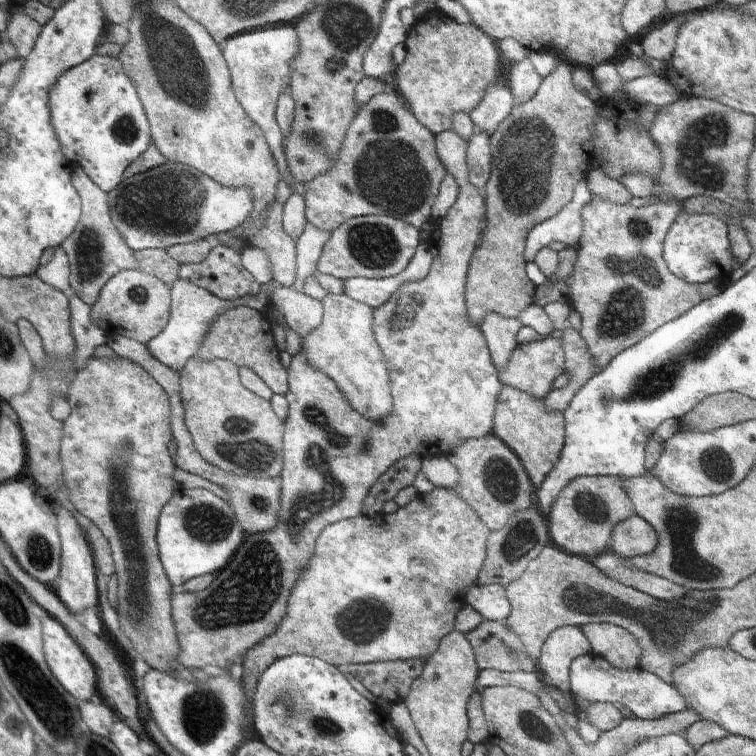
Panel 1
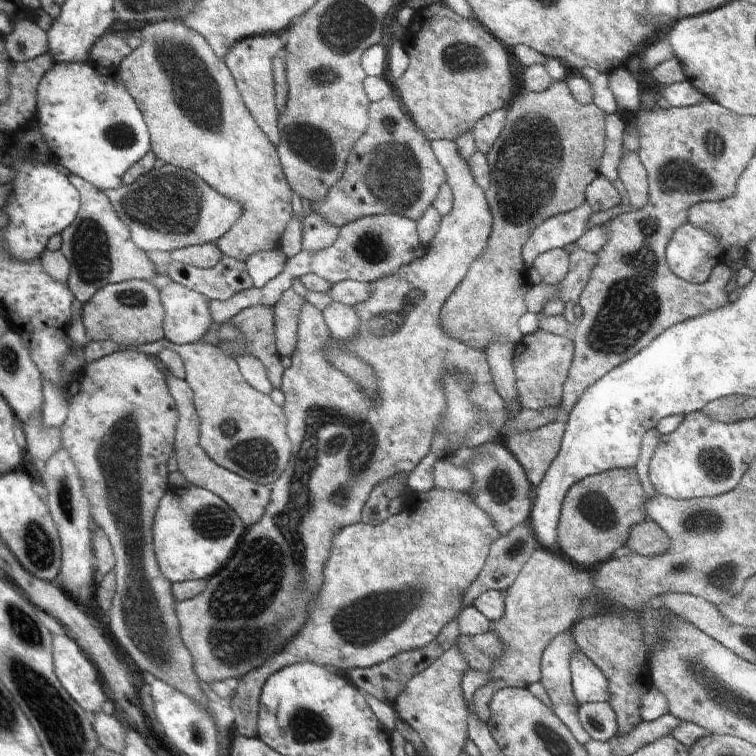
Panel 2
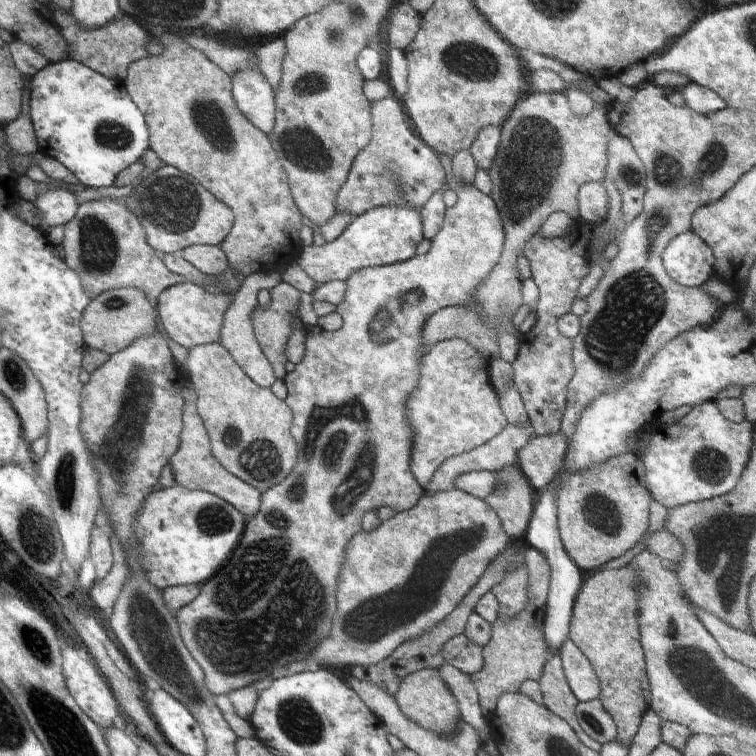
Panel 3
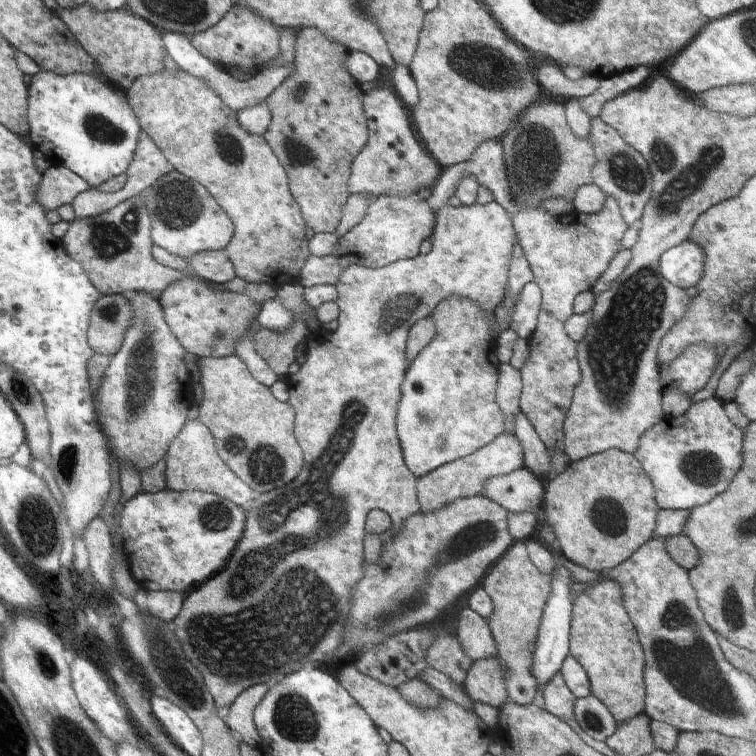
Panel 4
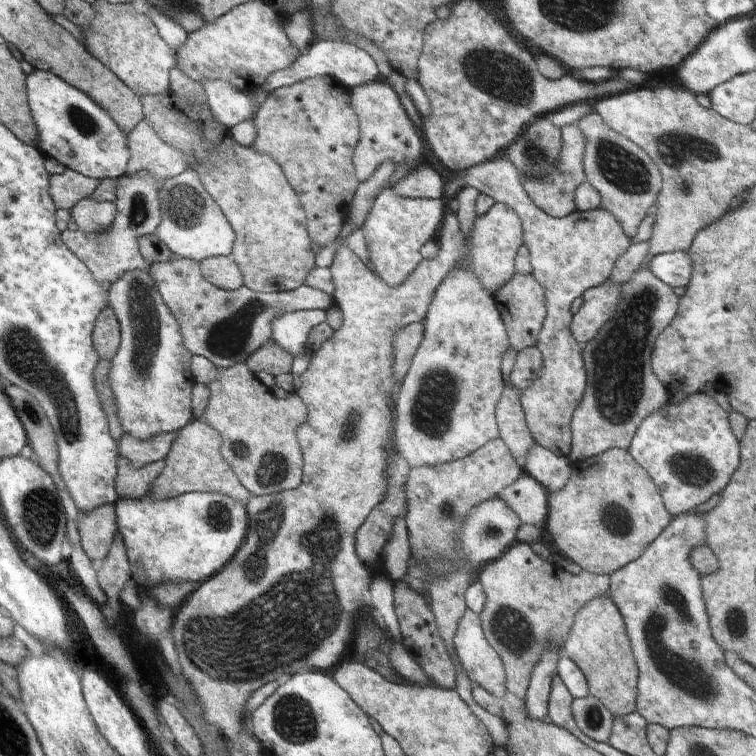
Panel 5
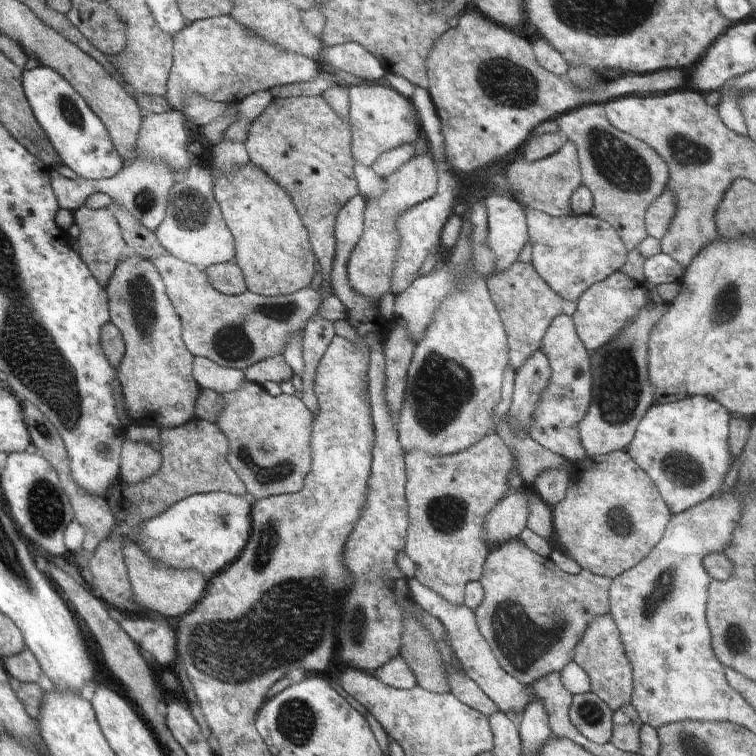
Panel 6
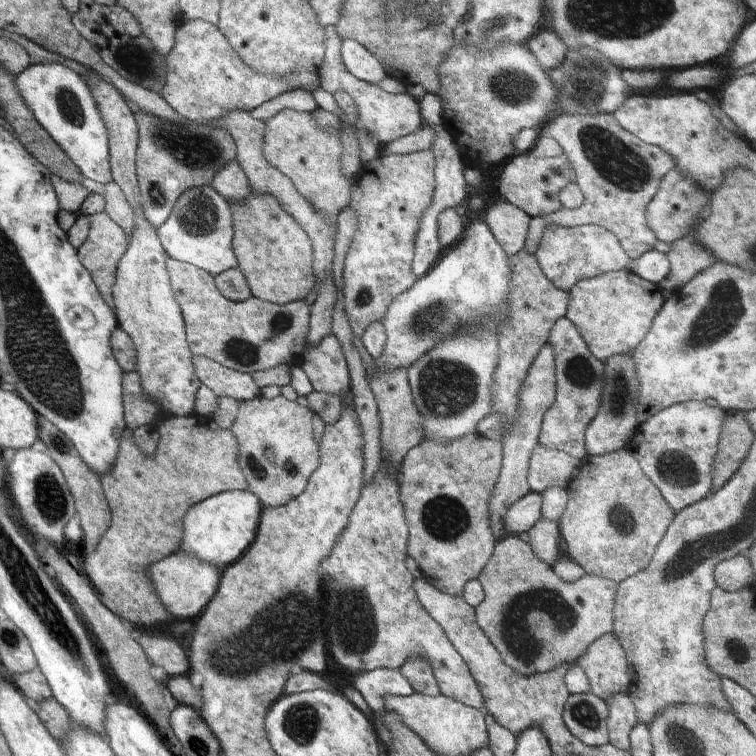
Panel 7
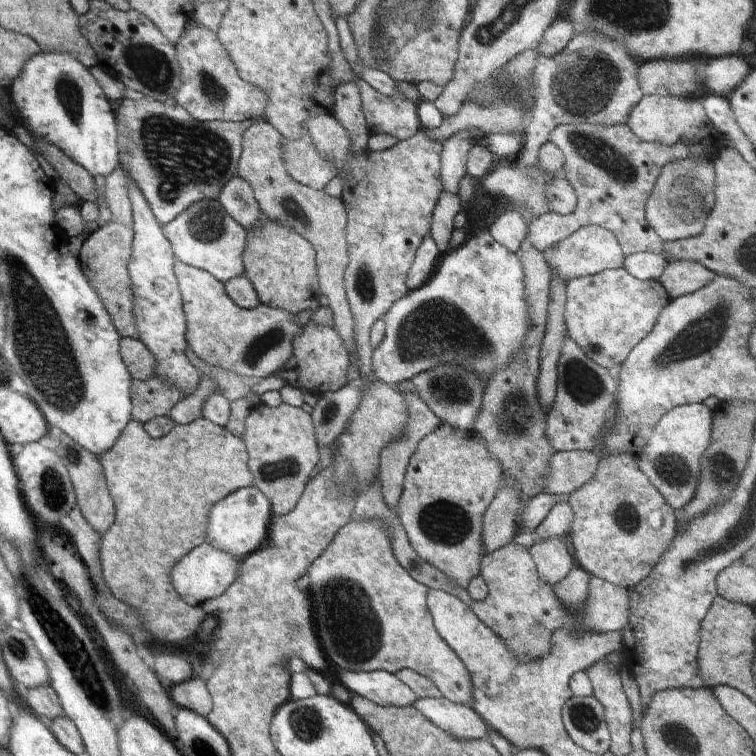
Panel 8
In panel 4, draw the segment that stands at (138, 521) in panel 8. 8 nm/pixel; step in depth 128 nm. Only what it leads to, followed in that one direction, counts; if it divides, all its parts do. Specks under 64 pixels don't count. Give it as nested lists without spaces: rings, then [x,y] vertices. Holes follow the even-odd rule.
[[[199,420],[185,422],[178,436],[170,443],[163,459],[166,463],[165,481],[168,489],[214,493],[226,497],[240,508],[246,508],[248,502],[252,503],[258,498],[258,492],[242,484],[242,480],[232,474],[217,453],[214,435]]]

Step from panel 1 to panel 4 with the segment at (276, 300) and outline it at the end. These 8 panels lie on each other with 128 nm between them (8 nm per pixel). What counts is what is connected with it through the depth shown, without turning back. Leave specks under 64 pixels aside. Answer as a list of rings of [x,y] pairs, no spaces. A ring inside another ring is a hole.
[[[496,201],[485,205],[477,202],[469,207],[453,207],[448,203],[442,205],[442,208],[435,216],[435,227],[431,234],[431,240],[433,249],[428,254],[419,254],[413,259],[399,260],[381,269],[371,269],[366,265],[358,264],[348,265],[340,273],[338,282],[335,284],[335,289],[338,293],[335,303],[339,306],[337,329],[334,332],[310,332],[306,342],[306,362],[300,365],[296,374],[290,374],[285,382],[289,390],[288,403],[295,410],[293,430],[294,436],[296,436],[296,440],[298,440],[298,444],[300,444],[300,448],[304,452],[304,470],[300,472],[300,476],[294,482],[290,482],[290,484],[286,484],[286,486],[282,486],[278,490],[272,490],[268,494],[260,494],[260,498],[256,502],[250,503],[248,510],[245,512],[246,530],[244,530],[244,536],[242,536],[240,544],[237,544],[236,548],[231,552],[225,567],[214,576],[211,576],[206,582],[185,594],[181,611],[173,620],[175,639],[180,643],[183,655],[202,675],[205,687],[212,695],[217,709],[223,706],[230,706],[242,691],[260,684],[260,676],[268,678],[268,682],[270,682],[270,676],[290,674],[294,670],[300,670],[308,662],[312,666],[317,666],[323,662],[326,664],[328,662],[332,663],[341,657],[344,648],[343,636],[345,635],[345,628],[351,609],[351,597],[353,596],[351,590],[364,576],[363,538],[366,535],[365,524],[369,512],[372,509],[380,509],[390,515],[390,528],[378,535],[381,544],[386,544],[392,541],[396,534],[401,532],[403,522],[421,509],[415,487],[417,476],[410,472],[410,469],[404,462],[395,423],[397,406],[401,395],[401,384],[409,367],[405,359],[405,344],[409,330],[418,320],[430,317],[436,305],[450,295],[466,297],[474,301],[490,315],[492,323],[495,323],[494,310],[496,307],[499,307],[500,300],[505,295],[505,286],[509,278],[510,257],[512,256],[514,245],[518,242],[516,231],[508,213]],[[244,610],[246,610],[246,622],[226,622],[226,620],[218,622],[218,618],[222,618],[222,616],[238,616]]]

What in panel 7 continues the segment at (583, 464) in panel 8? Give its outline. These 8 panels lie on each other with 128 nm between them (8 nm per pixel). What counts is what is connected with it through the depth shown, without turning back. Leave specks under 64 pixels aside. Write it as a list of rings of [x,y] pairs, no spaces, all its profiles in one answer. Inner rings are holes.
[[[540,442],[533,448],[528,467],[527,481],[532,491],[536,493],[544,492],[551,487],[565,489],[570,481],[577,479],[580,472],[580,463],[582,460],[567,452],[558,449],[549,449]]]

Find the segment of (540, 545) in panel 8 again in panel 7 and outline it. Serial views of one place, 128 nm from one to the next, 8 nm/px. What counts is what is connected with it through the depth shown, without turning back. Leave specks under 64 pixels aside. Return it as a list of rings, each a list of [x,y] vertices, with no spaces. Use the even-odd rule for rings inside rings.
[[[542,517],[534,526],[529,530],[530,548],[533,553],[548,566],[553,564],[559,559],[558,538],[561,532],[559,526],[551,520]]]

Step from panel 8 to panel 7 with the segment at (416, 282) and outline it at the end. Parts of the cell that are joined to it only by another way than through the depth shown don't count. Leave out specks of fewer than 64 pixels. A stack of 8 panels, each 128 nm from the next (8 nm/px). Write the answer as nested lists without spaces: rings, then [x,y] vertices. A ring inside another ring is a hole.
[[[443,125],[433,126],[435,130],[435,141],[429,152],[435,156],[435,191],[432,197],[432,204],[422,217],[417,235],[415,236],[415,253],[411,267],[416,277],[423,277],[438,261],[446,247],[438,238],[438,215],[447,208],[458,206],[466,198],[466,179],[464,179],[464,169],[469,163],[462,159],[459,146],[450,131]]]

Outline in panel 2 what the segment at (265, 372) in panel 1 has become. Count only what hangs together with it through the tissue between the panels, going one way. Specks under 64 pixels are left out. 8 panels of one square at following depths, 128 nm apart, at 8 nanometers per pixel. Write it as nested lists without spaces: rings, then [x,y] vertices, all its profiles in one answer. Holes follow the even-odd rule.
[[[256,305],[239,311],[231,318],[245,338],[236,343],[225,343],[220,348],[230,357],[238,353],[250,353],[266,367],[268,378],[273,388],[282,384],[284,367],[280,363],[280,354],[275,337],[274,307]]]

